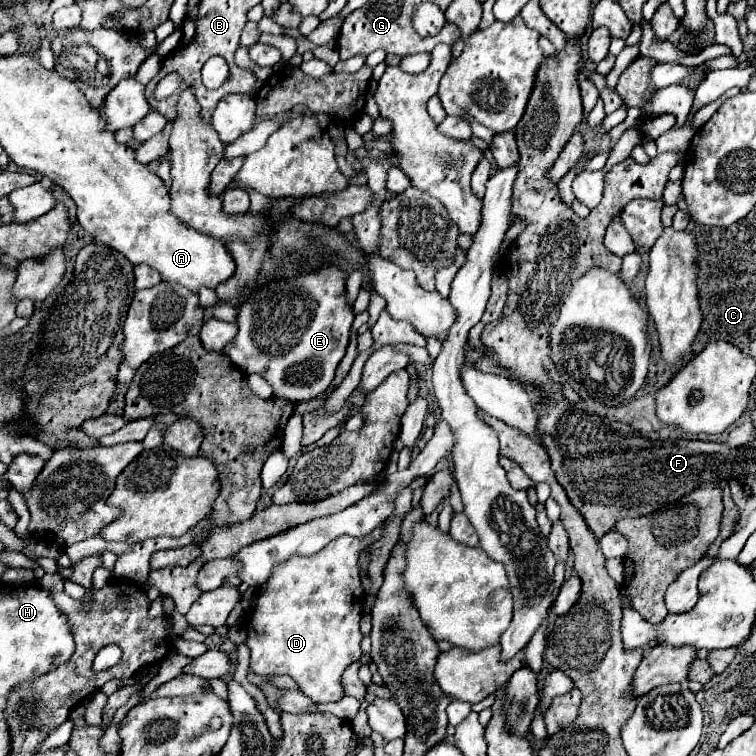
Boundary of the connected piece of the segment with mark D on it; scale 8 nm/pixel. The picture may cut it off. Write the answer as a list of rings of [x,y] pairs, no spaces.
[[[377,530],[377,534],[373,534],[373,538],[367,538],[365,542],[357,542],[357,538],[349,538],[349,536],[341,536],[341,538],[335,538],[333,542],[329,542],[323,550],[319,550],[317,554],[311,554],[311,556],[291,556],[287,558],[285,562],[279,562],[275,568],[273,568],[273,574],[267,578],[267,582],[261,586],[259,590],[259,596],[257,596],[257,608],[251,612],[251,616],[247,618],[247,646],[251,650],[251,670],[255,674],[261,674],[261,676],[279,676],[279,674],[287,674],[291,676],[299,690],[311,698],[313,702],[339,702],[345,692],[343,692],[343,684],[341,684],[341,674],[345,672],[345,668],[353,662],[357,662],[361,658],[361,632],[359,632],[359,620],[361,620],[361,600],[363,600],[363,590],[361,590],[361,580],[359,580],[359,552],[363,548],[367,548],[371,542],[375,542],[377,538],[381,536],[381,530]]]

